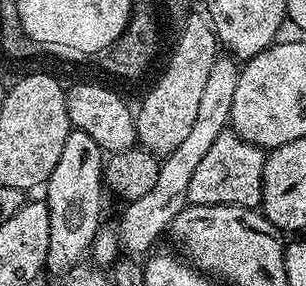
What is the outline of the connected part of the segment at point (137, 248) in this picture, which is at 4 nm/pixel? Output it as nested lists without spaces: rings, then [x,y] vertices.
[[[217,55],[214,66],[210,69],[209,80],[206,81],[206,90],[202,93],[201,103],[198,105],[198,114],[194,117],[194,126],[190,135],[178,145],[178,150],[167,153],[160,160],[158,178],[154,182],[154,190],[142,194],[142,198],[134,198],[123,205],[124,214],[120,218],[120,225],[116,232],[108,226],[101,226],[96,231],[92,243],[91,259],[100,266],[112,266],[120,259],[122,249],[128,254],[148,254],[153,251],[152,243],[164,231],[169,229],[174,218],[183,208],[188,207],[188,191],[190,190],[190,177],[198,167],[198,162],[214,146],[218,134],[222,134],[229,127],[234,106],[234,90],[238,90],[238,78],[241,65],[231,55]]]

